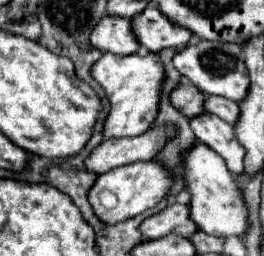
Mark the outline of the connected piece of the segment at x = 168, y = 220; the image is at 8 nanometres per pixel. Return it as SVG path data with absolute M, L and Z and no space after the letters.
M173 203L163 211L147 217L141 223L141 233L145 239L159 239L169 233L177 233L183 237L191 237L197 231L195 223L189 217L189 207Z

